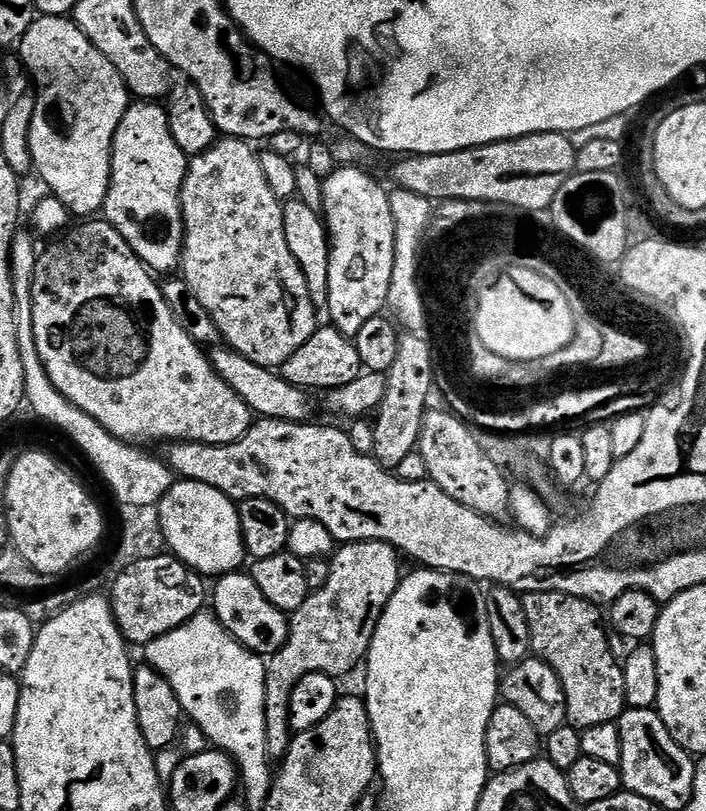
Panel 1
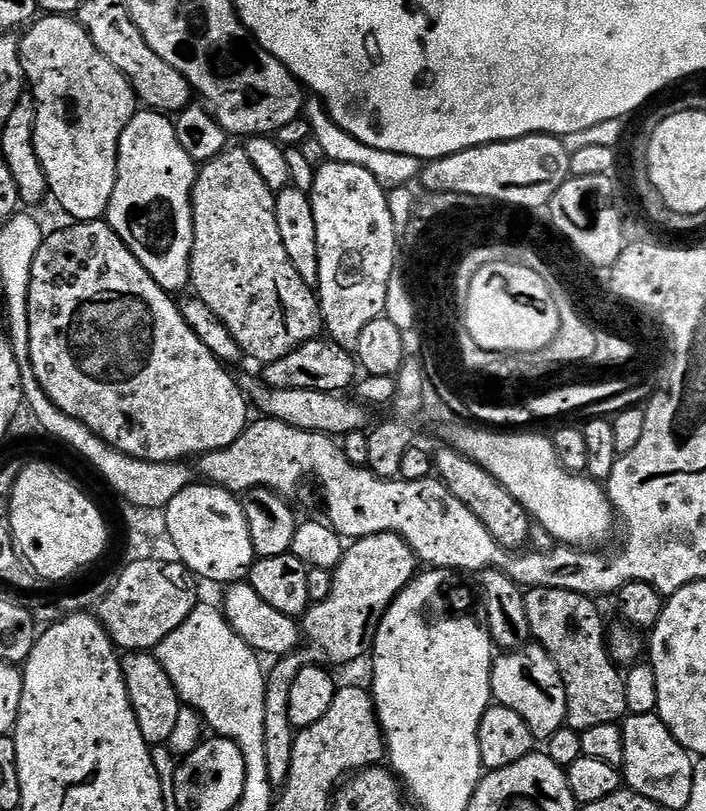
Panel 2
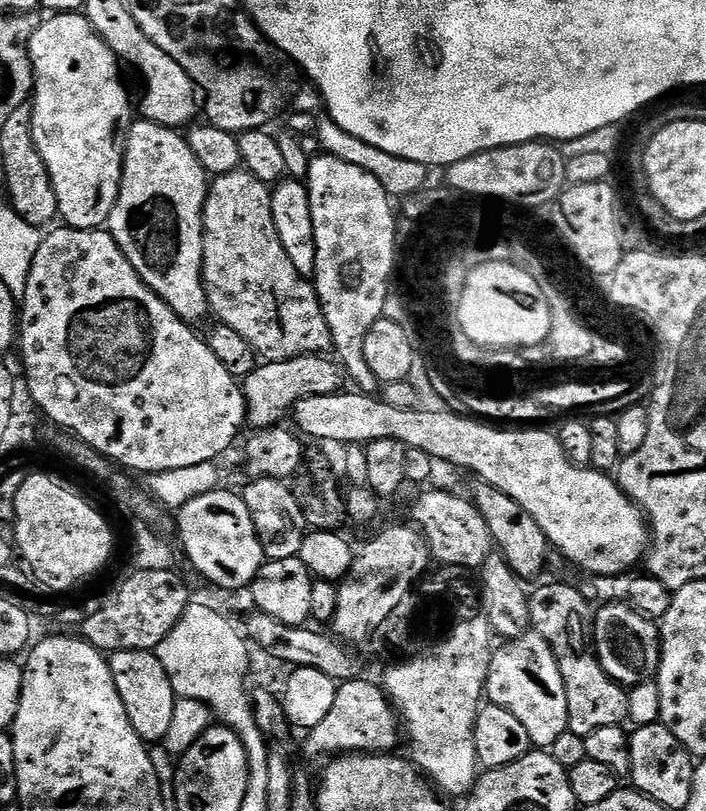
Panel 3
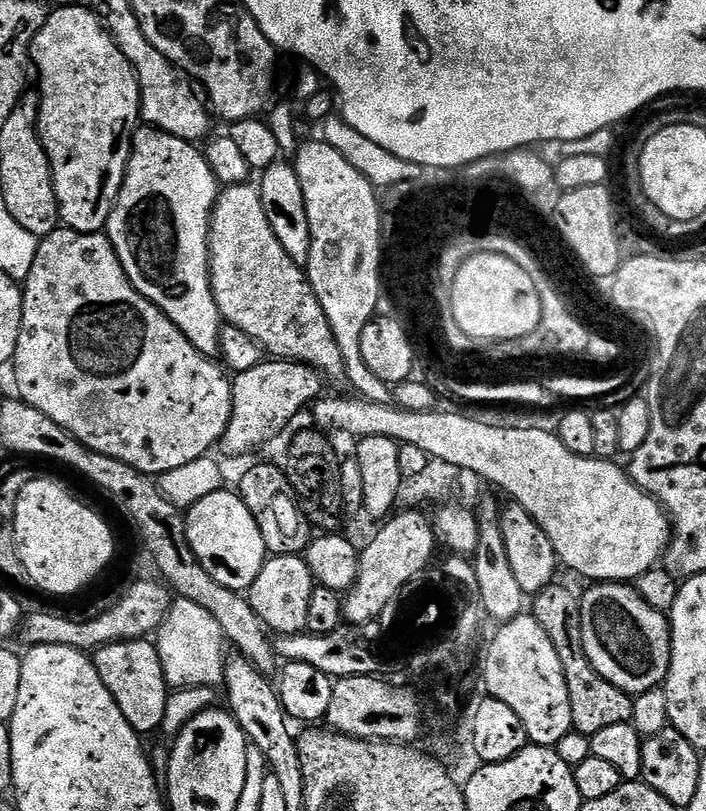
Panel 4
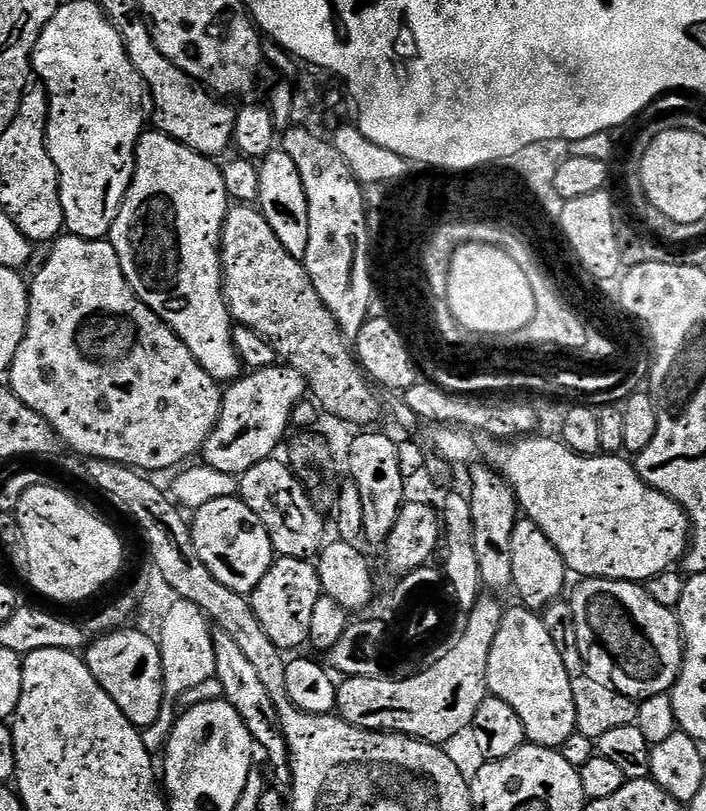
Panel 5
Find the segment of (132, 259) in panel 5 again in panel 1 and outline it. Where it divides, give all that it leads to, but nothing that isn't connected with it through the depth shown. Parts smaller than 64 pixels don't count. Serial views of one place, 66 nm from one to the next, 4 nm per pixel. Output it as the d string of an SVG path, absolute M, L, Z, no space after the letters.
M136 102L122 118L112 143L112 177L102 209L103 219L126 238L136 257L153 273L172 274L184 255L184 215L180 191L189 157L170 134L167 111L156 102Z

